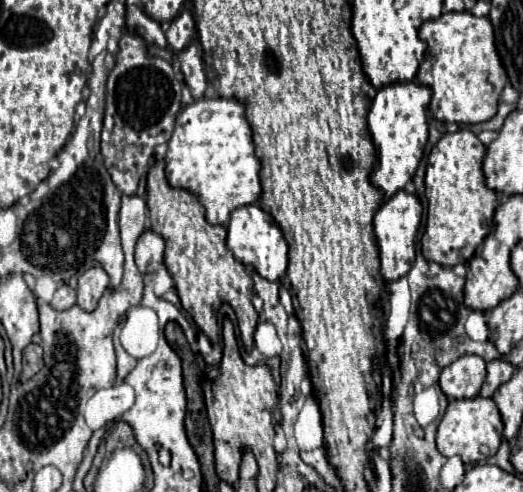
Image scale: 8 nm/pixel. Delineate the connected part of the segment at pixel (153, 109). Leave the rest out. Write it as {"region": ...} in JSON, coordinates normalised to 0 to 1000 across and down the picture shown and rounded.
{"region":[[[239,63],[224,132],[205,165],[193,311],[201,315],[201,335],[216,372],[239,396],[254,396],[262,388],[266,364],[289,335],[293,303],[304,291],[323,287],[335,238],[346,222],[346,165],[338,161],[327,128],[304,116],[285,116],[277,96],[281,87],[266,71]]]}

